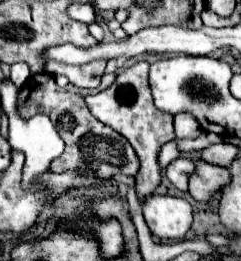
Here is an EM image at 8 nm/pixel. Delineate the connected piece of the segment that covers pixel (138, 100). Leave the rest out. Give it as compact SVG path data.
M146 61L134 63L132 67L118 73L116 81L108 89L100 91L98 95L86 97L86 103L92 111L92 115L98 121L112 127L114 131L118 131L120 135L124 135L130 141L130 145L134 147L134 151L140 159L140 169L136 173L136 191L138 191L140 199L148 197L158 187L158 183L162 179L160 165L158 165L158 153L164 143L174 139L174 123L172 123L174 117L170 113L156 109L156 105L152 101L152 91L148 85L148 67L150 65Z

